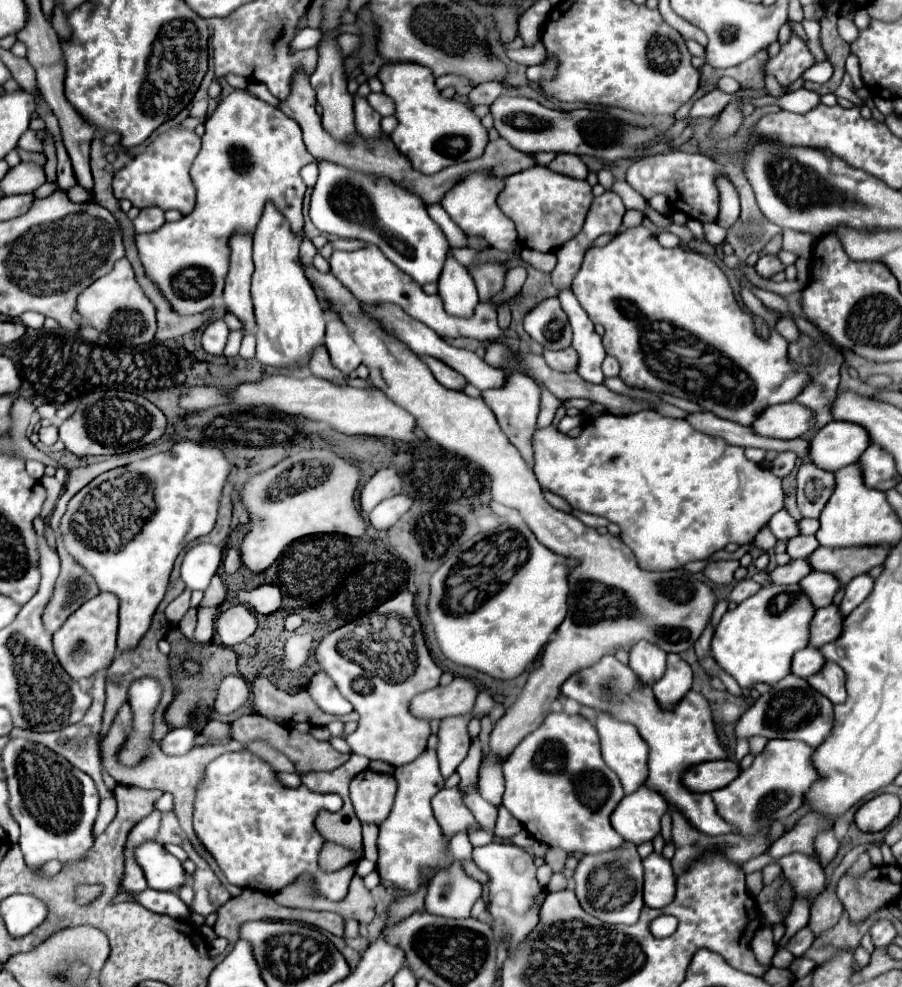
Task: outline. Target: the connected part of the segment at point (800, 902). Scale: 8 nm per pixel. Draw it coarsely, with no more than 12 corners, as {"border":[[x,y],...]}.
{"border":[[794,898],[785,918],[785,934],[780,940],[784,949],[810,918],[810,901]]}

